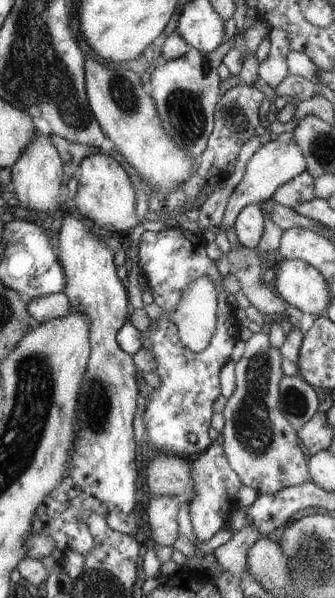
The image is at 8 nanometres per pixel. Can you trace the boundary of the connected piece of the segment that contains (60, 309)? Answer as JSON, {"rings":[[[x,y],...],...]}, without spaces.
{"rings":[[[63,291],[30,299],[28,307],[33,322],[39,325],[67,316],[72,310],[70,300]]]}

